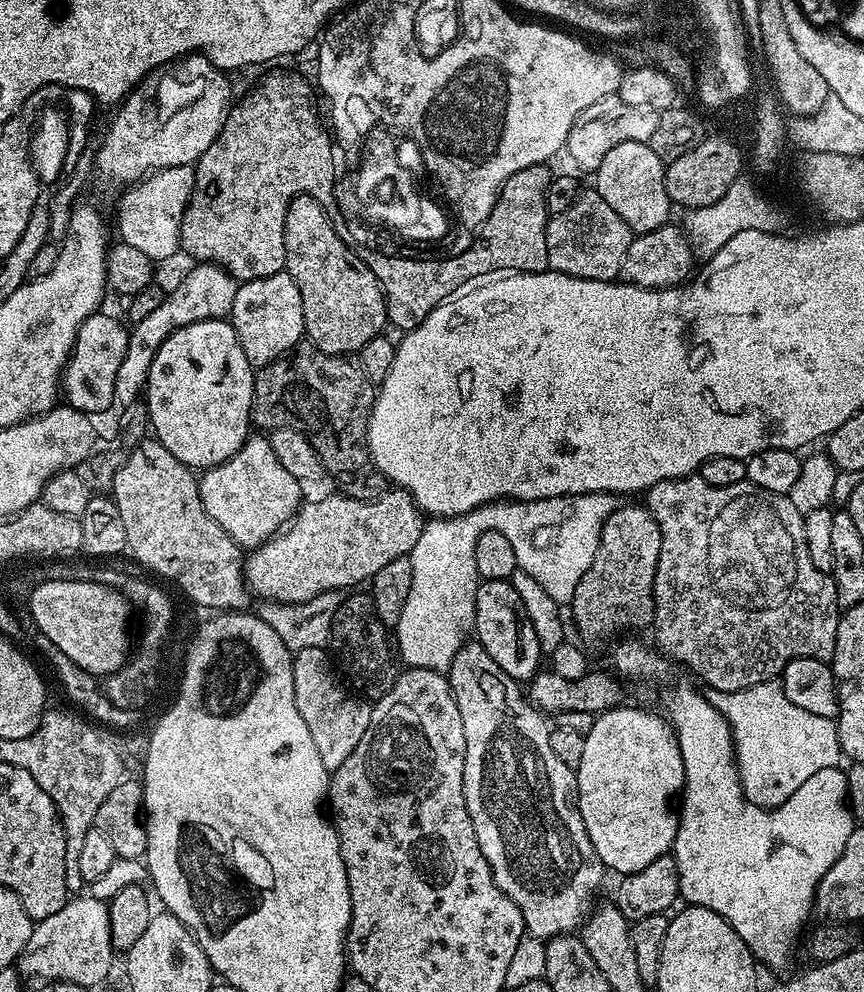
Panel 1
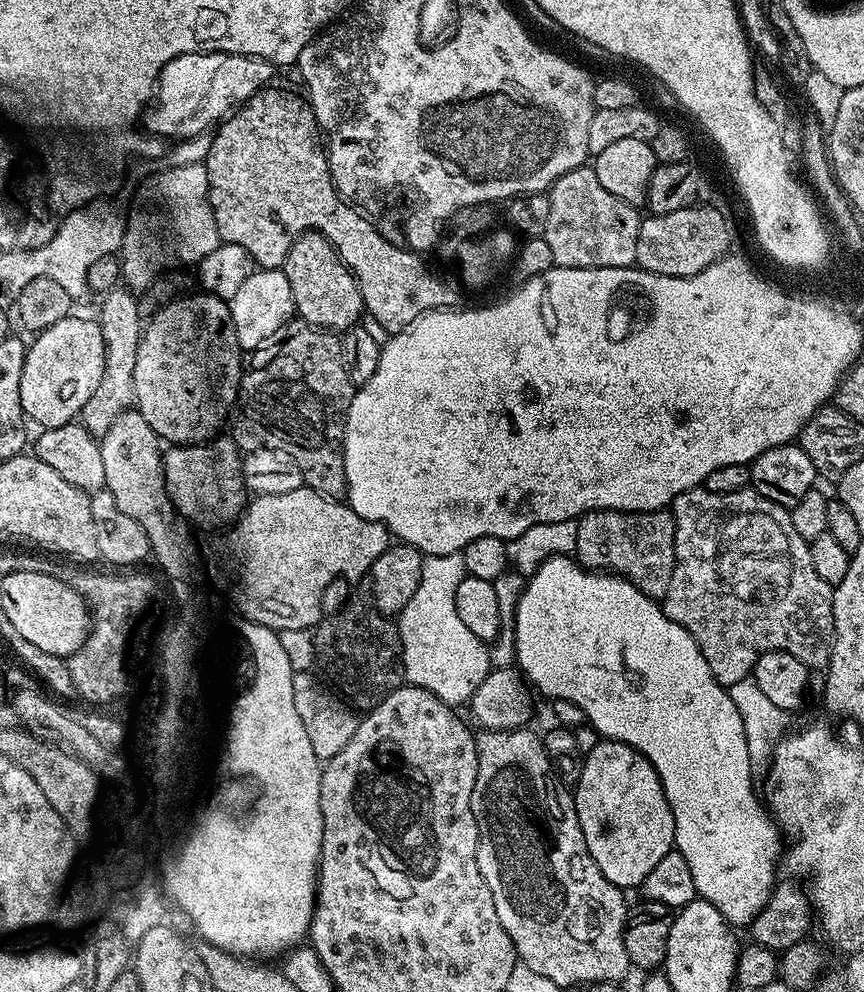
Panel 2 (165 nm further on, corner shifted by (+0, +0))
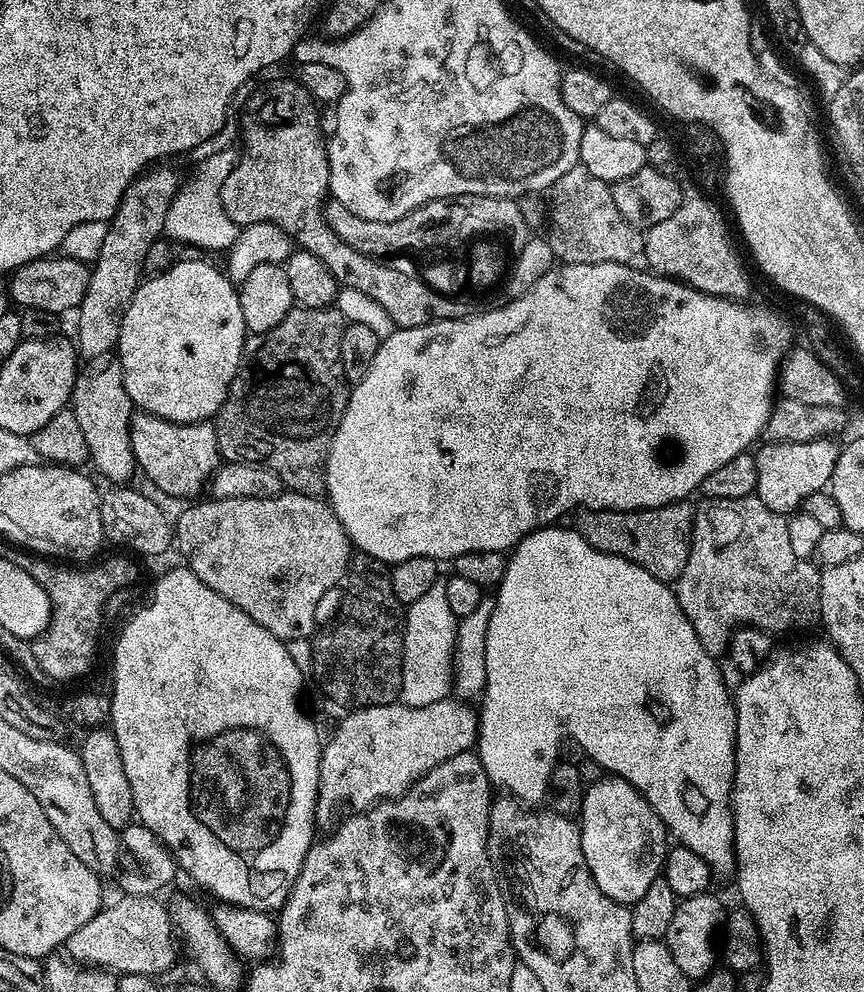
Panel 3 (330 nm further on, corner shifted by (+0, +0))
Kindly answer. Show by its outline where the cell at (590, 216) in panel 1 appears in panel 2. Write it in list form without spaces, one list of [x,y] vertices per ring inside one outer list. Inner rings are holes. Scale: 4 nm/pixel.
[[[581,166],[562,174],[547,193],[550,202],[550,219],[542,239],[550,246],[552,263],[558,268],[631,268],[636,264],[638,250],[638,230],[642,219],[641,213],[633,205],[614,198],[602,182],[598,182],[595,167]]]

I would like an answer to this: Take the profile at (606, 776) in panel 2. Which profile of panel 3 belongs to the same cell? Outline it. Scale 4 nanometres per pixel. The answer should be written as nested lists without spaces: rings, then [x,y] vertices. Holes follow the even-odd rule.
[[[605,774],[598,782],[585,787],[578,823],[582,854],[586,854],[586,866],[590,866],[594,882],[598,882],[598,890],[602,890],[606,898],[614,898],[614,902],[619,904],[636,904],[656,877],[661,875],[664,857],[670,847],[670,833],[650,806],[650,802],[646,802],[644,793],[630,786],[630,782],[626,782],[620,776]]]

